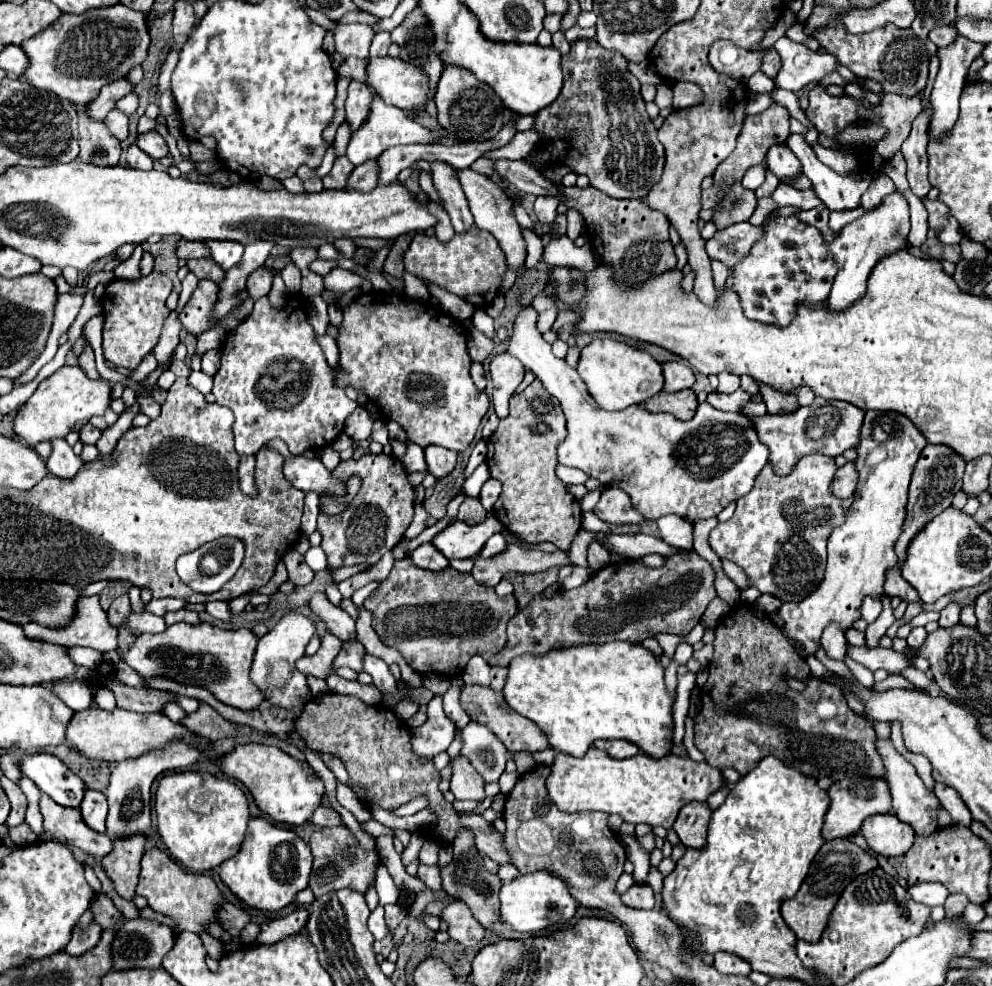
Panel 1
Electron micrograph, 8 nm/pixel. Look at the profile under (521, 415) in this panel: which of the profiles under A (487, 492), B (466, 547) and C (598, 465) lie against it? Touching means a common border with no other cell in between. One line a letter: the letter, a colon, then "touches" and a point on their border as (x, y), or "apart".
A: touches (500, 492)
B: touches (498, 518)
C: touches (562, 411)

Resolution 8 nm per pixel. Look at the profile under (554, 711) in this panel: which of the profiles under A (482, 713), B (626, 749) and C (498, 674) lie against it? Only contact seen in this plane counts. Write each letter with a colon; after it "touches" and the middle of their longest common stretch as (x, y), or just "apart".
A: touches (527, 718)
B: touches (618, 739)
C: touches (506, 679)

